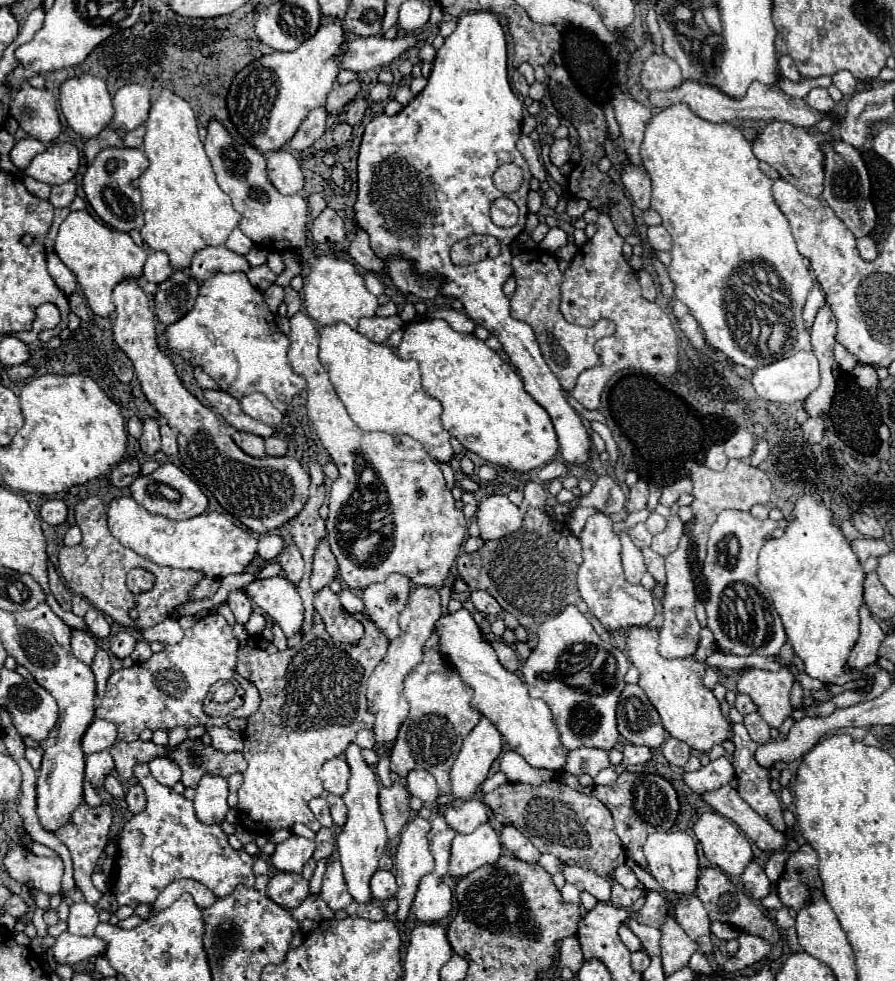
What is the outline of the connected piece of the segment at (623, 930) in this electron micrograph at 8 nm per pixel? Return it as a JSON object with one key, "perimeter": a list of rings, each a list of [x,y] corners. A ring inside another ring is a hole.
{"perimeter":[[[624,924],[620,926],[620,930],[618,930],[618,932],[620,932],[620,938],[622,938],[622,942],[626,944],[626,948],[628,948],[630,952],[638,952],[638,950],[644,950],[642,942],[640,942],[640,940],[638,940],[638,938],[636,938],[636,936],[634,936],[634,934],[632,934],[632,932],[630,932],[630,930],[624,926]]]}

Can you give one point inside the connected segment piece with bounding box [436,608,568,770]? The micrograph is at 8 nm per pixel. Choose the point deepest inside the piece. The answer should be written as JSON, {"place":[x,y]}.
{"place":[526,723]}

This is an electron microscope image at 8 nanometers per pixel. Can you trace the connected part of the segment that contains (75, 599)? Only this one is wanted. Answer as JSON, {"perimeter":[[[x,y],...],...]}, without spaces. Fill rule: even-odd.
{"perimeter":[[[74,594],[74,596],[72,596],[72,612],[74,612],[76,616],[84,616],[88,610],[90,610],[90,602],[88,602],[84,596]]]}

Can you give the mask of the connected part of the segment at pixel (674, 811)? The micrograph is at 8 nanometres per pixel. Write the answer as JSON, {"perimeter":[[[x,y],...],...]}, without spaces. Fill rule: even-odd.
{"perimeter":[[[560,772],[560,782],[568,784],[570,788],[584,792],[588,796],[596,796],[610,812],[616,824],[616,834],[626,850],[626,856],[630,860],[634,860],[640,868],[646,868],[646,858],[642,854],[642,846],[648,834],[652,832],[664,832],[670,830],[674,826],[674,820],[678,816],[678,796],[674,792],[674,788],[670,786],[668,780],[664,780],[662,776],[656,774],[632,774],[632,772],[622,772],[618,776],[618,780],[610,786],[580,786],[578,778],[568,774],[568,772]]]}

